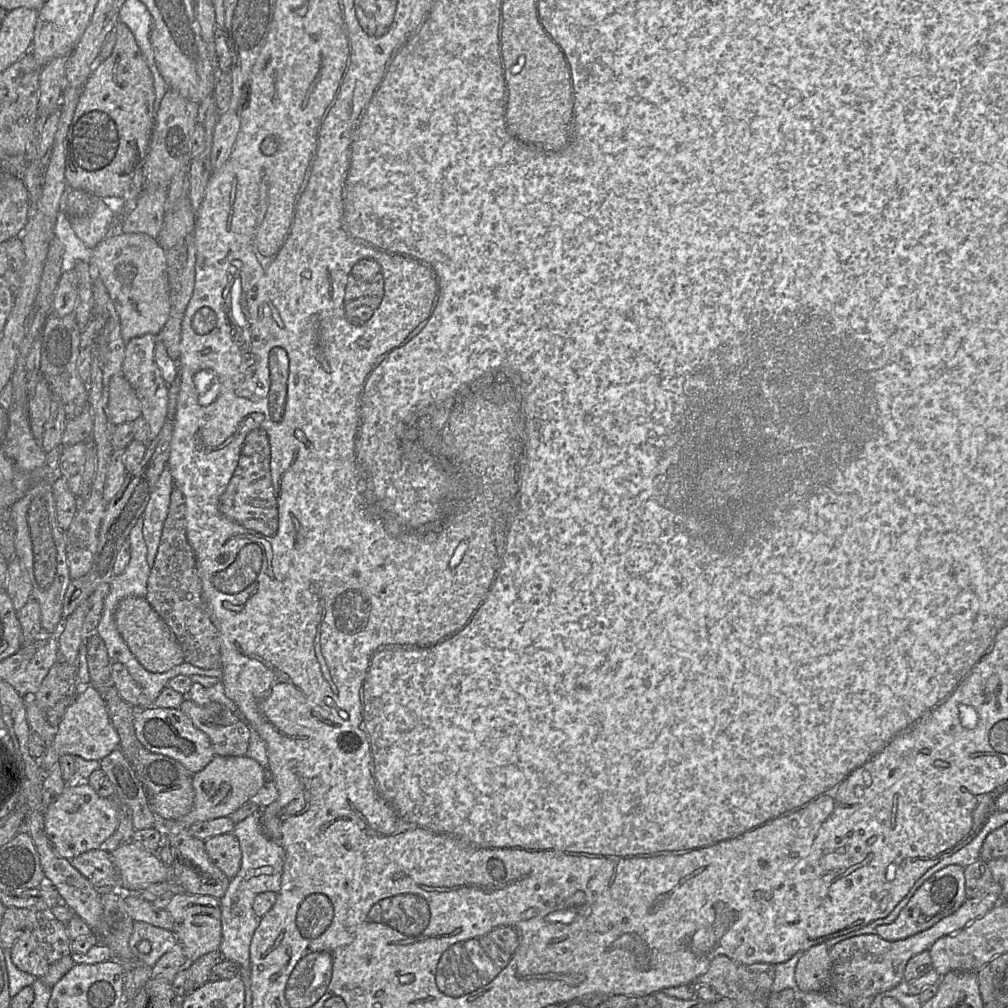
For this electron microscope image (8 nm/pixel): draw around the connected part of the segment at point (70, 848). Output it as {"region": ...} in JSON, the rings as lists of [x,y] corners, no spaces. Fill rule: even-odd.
{"region":[[[86,782],[67,783],[62,794],[44,809],[45,832],[56,852],[72,860],[90,850],[99,849],[118,828],[114,803],[110,798],[100,797]]]}

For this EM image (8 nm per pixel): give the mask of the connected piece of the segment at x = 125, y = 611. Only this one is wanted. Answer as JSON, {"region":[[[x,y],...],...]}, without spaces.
{"region":[[[128,596],[120,600],[114,620],[131,653],[147,671],[164,673],[185,662],[176,636],[145,597]]]}

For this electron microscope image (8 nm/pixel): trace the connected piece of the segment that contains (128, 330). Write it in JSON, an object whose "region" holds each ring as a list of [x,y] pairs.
{"region":[[[111,232],[92,249],[89,263],[113,301],[120,319],[122,338],[128,342],[144,334],[158,335],[169,318],[170,299],[166,256],[157,239],[144,233]]]}

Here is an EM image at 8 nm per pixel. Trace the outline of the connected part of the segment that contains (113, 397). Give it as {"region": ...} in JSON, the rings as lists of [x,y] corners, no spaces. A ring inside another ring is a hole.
{"region":[[[122,372],[110,380],[107,408],[108,416],[114,425],[134,422],[141,416],[141,403]]]}

